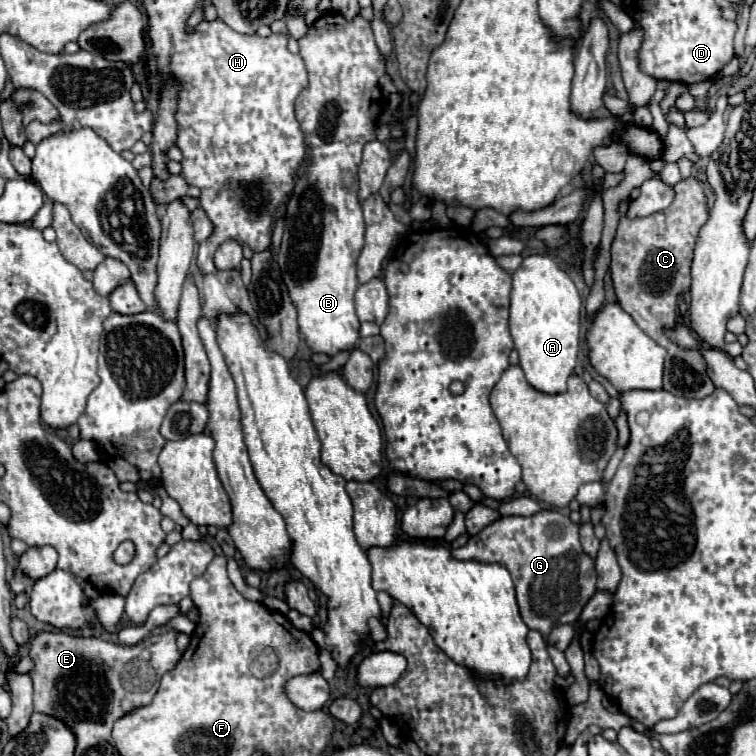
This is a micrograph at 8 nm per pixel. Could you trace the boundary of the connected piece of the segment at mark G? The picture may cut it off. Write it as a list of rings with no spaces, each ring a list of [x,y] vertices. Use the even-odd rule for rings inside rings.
[[[539,510],[533,516],[501,516],[495,522],[491,522],[487,528],[483,528],[479,534],[471,536],[469,542],[463,548],[451,550],[451,554],[457,560],[479,560],[483,564],[503,564],[515,584],[517,590],[517,604],[523,622],[529,630],[537,630],[543,636],[551,632],[551,628],[559,624],[573,624],[587,600],[597,592],[595,588],[595,566],[593,560],[583,552],[579,544],[579,526],[569,520],[569,516],[557,512],[557,510]]]

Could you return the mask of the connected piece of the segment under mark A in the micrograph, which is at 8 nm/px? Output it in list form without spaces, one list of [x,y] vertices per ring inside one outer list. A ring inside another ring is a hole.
[[[527,256],[513,274],[509,332],[519,352],[519,366],[535,390],[543,394],[567,390],[567,378],[573,374],[579,354],[579,328],[581,298],[573,280],[549,256]]]

